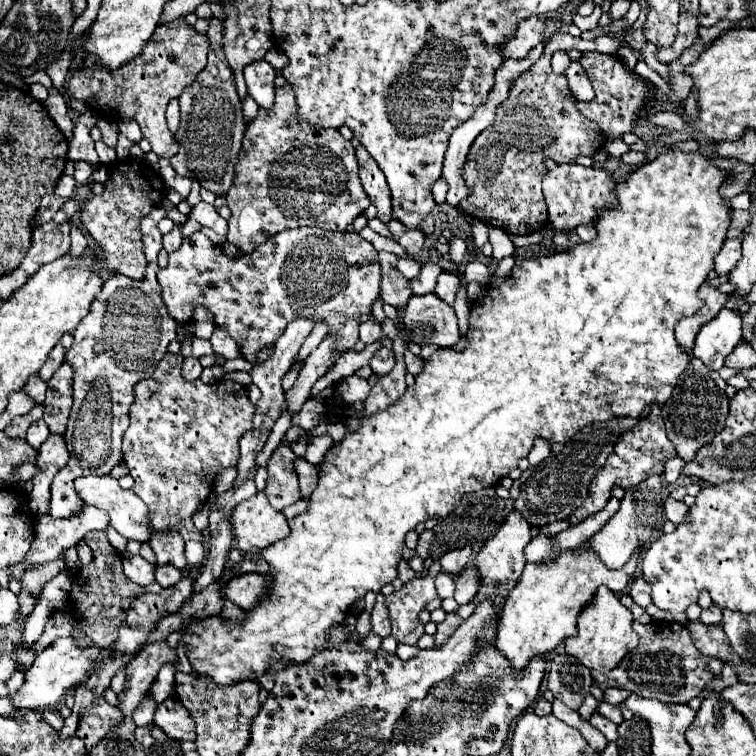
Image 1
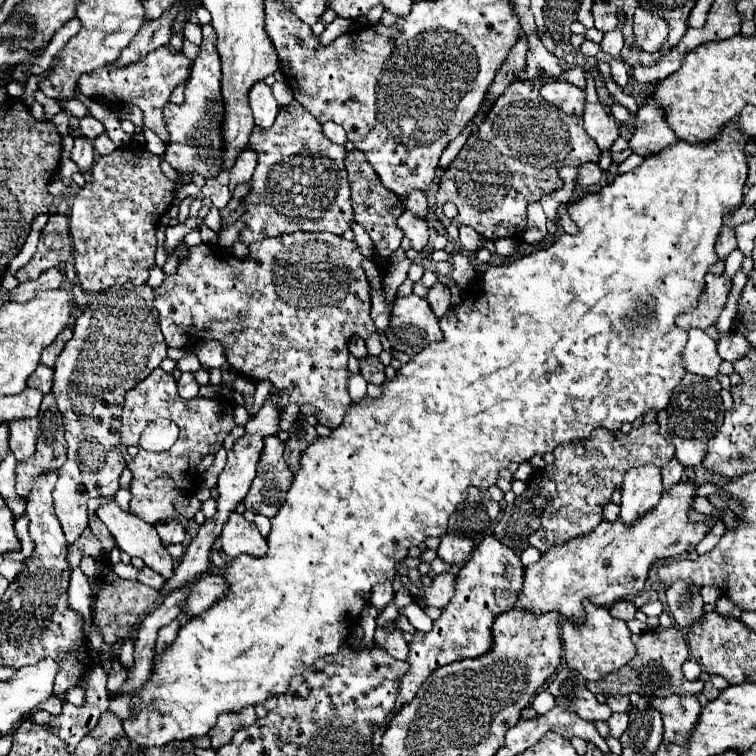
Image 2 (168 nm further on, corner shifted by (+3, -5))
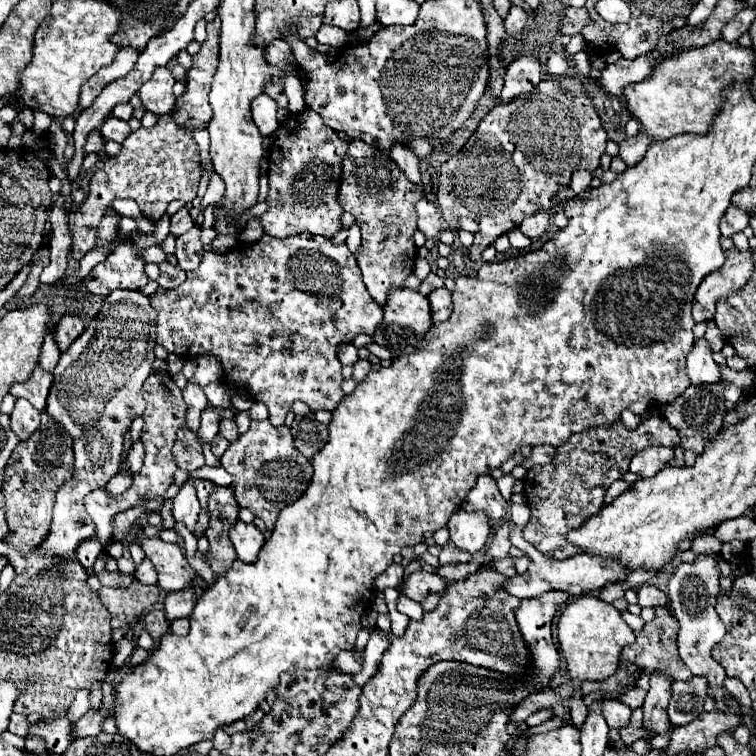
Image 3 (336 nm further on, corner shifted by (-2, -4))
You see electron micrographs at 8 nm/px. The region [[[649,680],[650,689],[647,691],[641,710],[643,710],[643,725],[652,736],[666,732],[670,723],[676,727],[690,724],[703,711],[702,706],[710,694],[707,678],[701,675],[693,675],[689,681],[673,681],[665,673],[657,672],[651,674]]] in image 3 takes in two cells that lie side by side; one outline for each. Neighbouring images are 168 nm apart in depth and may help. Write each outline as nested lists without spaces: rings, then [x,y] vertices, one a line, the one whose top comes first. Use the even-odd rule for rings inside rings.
[[[657,672],[650,676],[650,689],[647,691],[641,707],[643,710],[643,725],[655,736],[668,730],[671,722],[667,714],[668,703],[671,700],[671,684],[673,679],[665,673]]]
[[[693,675],[689,681],[673,681],[667,714],[676,727],[690,724],[703,711],[710,689],[707,678]]]

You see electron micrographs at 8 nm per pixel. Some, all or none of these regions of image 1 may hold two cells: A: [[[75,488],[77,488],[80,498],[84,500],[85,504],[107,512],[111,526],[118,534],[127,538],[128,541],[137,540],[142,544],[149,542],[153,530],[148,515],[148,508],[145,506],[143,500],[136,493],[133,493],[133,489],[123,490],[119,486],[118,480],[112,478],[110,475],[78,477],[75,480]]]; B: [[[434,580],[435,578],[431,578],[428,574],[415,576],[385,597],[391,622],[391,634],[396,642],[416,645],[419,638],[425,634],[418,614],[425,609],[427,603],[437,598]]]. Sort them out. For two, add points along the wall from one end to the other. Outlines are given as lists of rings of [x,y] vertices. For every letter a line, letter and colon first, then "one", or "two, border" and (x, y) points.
A: one
B: one

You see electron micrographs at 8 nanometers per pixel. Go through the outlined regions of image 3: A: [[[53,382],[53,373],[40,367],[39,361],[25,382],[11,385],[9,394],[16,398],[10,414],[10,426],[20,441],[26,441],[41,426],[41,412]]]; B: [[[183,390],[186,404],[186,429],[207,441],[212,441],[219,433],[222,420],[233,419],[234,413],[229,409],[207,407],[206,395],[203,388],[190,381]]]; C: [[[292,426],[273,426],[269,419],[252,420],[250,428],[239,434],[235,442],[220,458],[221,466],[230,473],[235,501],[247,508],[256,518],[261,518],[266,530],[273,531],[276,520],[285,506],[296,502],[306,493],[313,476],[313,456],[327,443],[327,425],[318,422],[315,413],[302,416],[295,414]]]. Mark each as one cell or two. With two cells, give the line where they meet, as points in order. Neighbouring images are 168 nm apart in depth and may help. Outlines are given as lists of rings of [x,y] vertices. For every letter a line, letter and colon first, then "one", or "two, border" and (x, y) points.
A: two, border (16, 399), (18, 397), (25, 398), (40, 413)
B: two, border (207, 407), (200, 414), (197, 433)
C: two, border (290, 427), (293, 444), (310, 459)

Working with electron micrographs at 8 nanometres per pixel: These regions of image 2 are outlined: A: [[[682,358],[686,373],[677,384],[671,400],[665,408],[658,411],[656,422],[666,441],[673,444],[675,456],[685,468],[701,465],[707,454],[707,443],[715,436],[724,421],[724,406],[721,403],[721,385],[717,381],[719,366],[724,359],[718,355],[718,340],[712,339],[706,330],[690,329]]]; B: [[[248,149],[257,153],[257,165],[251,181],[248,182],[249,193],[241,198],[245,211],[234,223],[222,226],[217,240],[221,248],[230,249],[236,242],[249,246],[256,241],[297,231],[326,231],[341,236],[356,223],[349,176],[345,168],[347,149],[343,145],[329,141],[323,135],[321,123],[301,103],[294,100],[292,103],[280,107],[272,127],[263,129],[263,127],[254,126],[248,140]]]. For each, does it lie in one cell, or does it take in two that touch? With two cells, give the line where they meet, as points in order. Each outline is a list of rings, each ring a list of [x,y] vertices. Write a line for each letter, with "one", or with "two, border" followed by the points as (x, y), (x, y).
A: two, border (686, 372), (689, 371), (705, 377), (716, 377)
B: one

